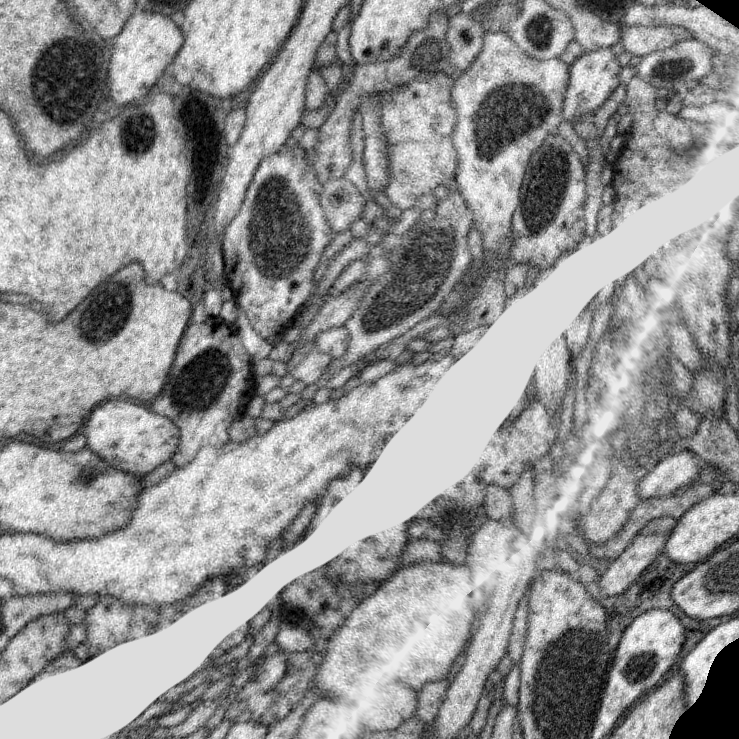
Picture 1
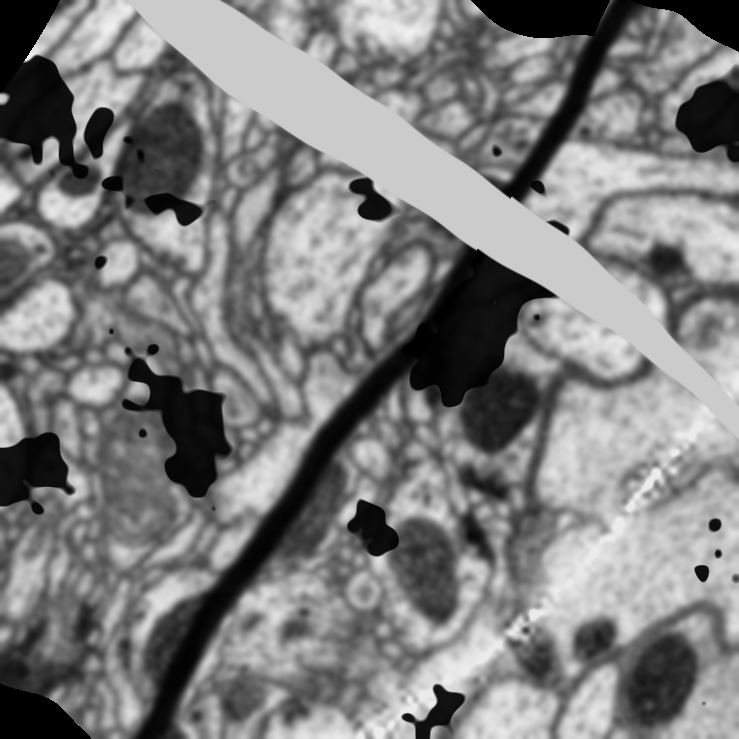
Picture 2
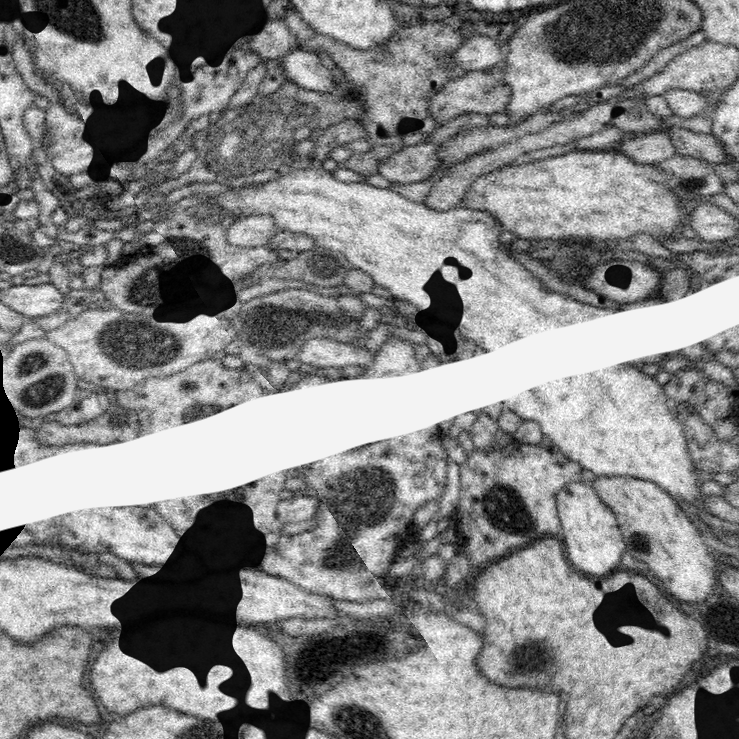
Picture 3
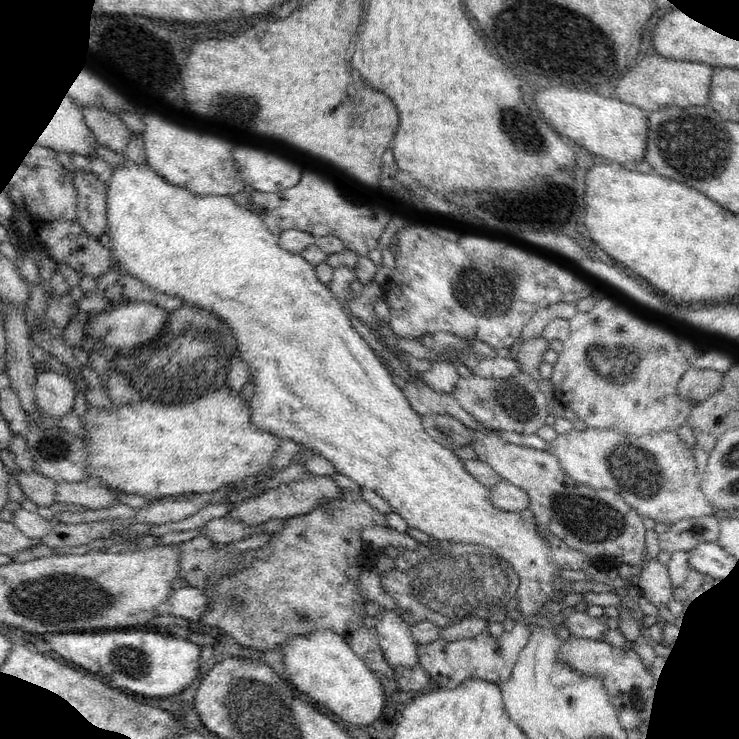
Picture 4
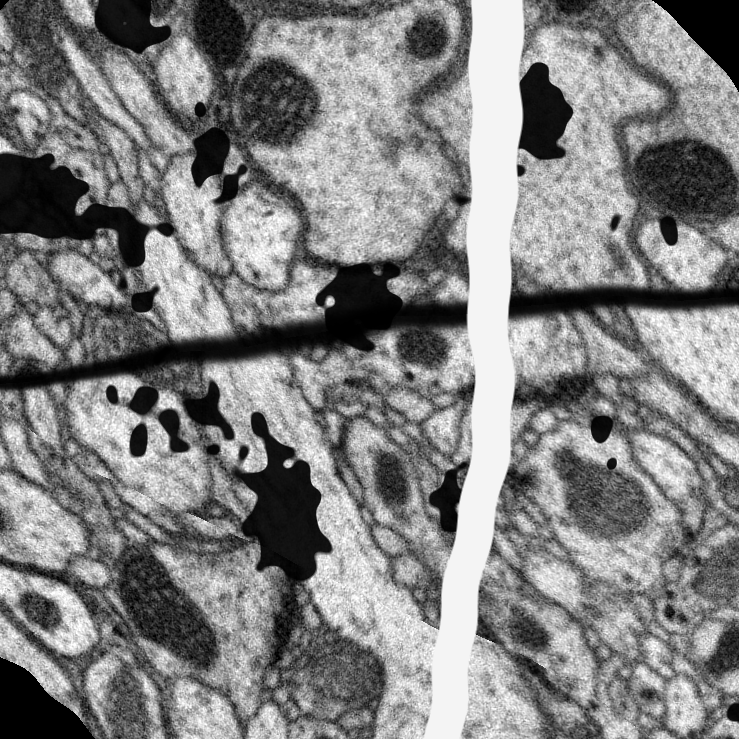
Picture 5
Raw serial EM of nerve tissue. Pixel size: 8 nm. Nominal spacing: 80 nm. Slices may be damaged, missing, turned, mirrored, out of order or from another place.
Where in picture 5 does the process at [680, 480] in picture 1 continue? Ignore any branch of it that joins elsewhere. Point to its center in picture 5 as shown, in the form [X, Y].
[267, 731]

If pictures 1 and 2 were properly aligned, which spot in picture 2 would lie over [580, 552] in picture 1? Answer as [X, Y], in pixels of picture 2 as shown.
[172, 304]

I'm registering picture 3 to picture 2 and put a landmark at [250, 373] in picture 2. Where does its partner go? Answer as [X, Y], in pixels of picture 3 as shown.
[436, 173]

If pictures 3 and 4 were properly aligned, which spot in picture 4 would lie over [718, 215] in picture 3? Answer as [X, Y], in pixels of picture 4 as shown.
[37, 400]

